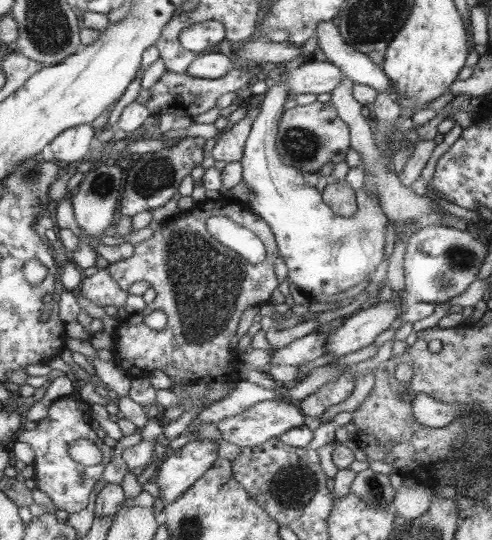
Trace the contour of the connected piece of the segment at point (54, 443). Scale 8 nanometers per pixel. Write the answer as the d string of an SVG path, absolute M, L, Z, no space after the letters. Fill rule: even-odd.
M67 395L54 400L48 409L48 416L40 420L32 430L21 430L16 441L28 443L34 449L34 475L36 489L44 491L55 503L58 510L66 511L67 514L78 513L88 507L90 503L90 493L94 485L102 479L102 469L110 463L110 447L99 442L104 458L98 465L86 467L80 462L72 459L68 454L68 445L78 439L96 438L94 429L90 429L90 415L86 411L86 405L78 401L78 397ZM84 473L84 476L82 476Z

